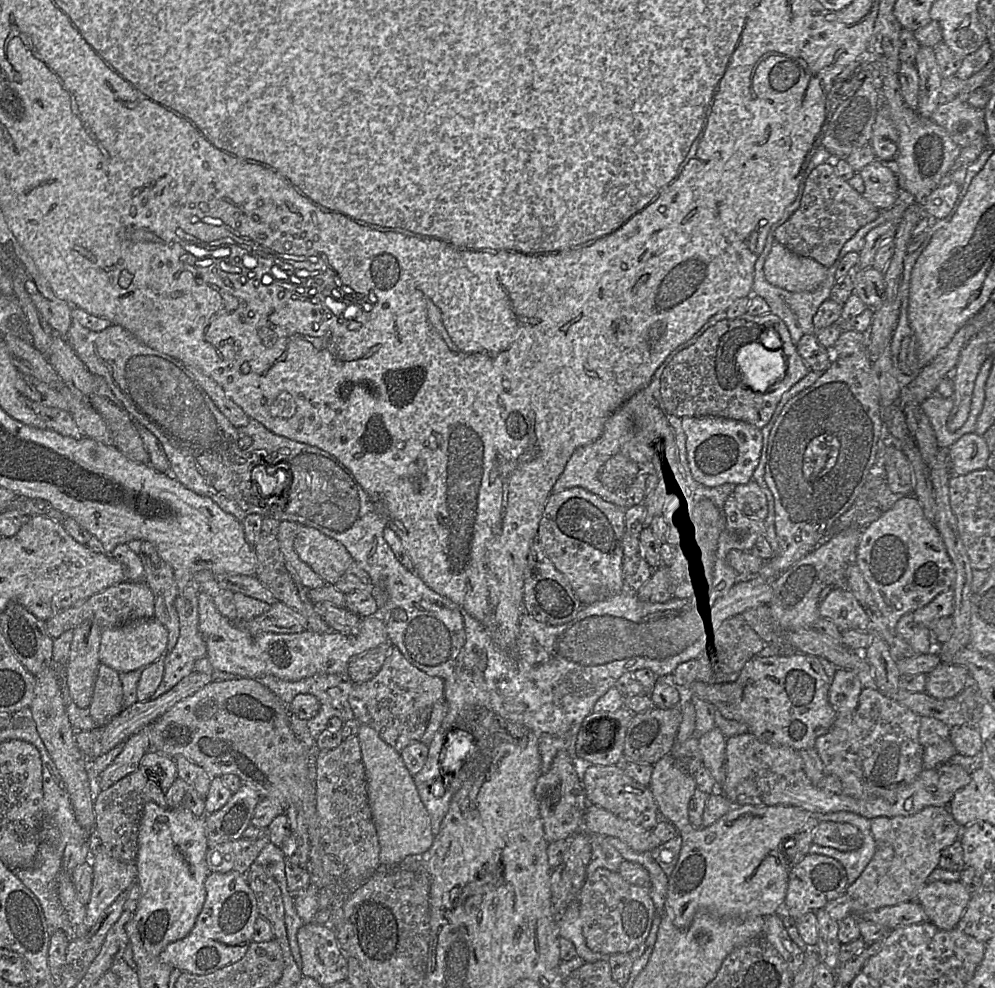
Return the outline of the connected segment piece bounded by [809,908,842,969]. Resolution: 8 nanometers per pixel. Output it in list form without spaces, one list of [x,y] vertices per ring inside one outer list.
[[[825,909],[815,912],[818,922],[818,939],[815,946],[809,946],[819,953],[820,963],[829,969],[836,969],[841,966],[838,955],[841,942],[838,939],[839,923],[832,919]]]

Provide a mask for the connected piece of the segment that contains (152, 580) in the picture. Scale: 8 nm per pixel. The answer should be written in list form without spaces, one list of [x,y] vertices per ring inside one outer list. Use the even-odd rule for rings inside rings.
[[[147,540],[141,541],[141,549],[138,555],[144,567],[143,582],[154,595],[153,618],[167,628],[166,652],[170,652],[176,645],[180,633],[179,616],[175,607],[178,586],[174,571],[169,564],[161,559],[154,545]]]

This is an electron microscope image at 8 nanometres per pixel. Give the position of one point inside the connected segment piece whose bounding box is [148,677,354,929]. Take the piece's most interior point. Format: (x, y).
(240, 727)

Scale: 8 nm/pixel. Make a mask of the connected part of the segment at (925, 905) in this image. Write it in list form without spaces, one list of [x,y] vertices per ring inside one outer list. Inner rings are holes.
[[[938,881],[926,884],[915,901],[924,909],[928,922],[949,931],[957,926],[970,898],[971,894],[961,882]]]

